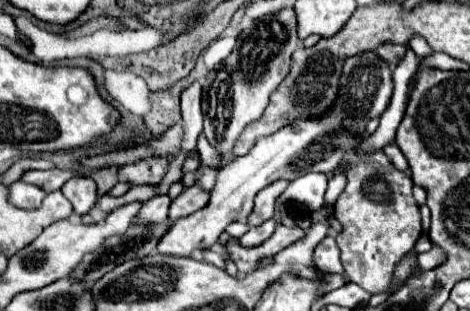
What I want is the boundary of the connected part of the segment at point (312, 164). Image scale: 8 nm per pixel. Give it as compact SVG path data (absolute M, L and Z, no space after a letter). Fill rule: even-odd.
M365 52L345 60L343 76L341 76L341 92L331 108L331 112L323 114L321 118L311 120L297 120L279 132L259 138L255 146L241 158L231 160L219 170L219 178L215 188L211 190L209 204L199 212L181 218L173 224L173 228L161 238L157 250L159 254L167 256L191 256L193 250L211 248L227 224L245 220L251 212L253 198L259 190L273 184L275 180L295 180L309 172L333 172L345 152L349 152L357 136L365 130L365 124L373 116L381 116L389 106L389 98L393 92L393 78L391 66L383 62L375 52Z

